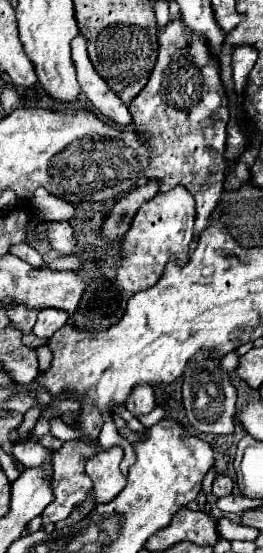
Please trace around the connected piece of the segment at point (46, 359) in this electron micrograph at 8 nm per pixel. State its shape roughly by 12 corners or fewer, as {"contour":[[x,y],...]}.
{"contour":[[48,346],[36,348],[39,369],[45,371],[52,362]]}

